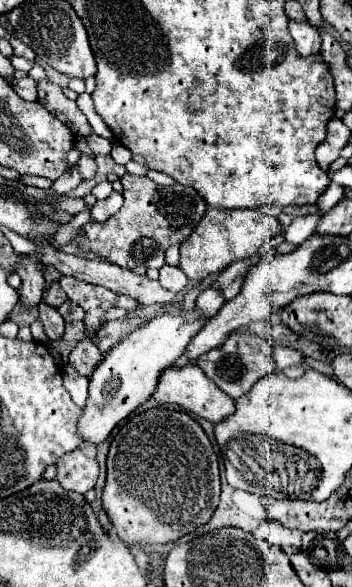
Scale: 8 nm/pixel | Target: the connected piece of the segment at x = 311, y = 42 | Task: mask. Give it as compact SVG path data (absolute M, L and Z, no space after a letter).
M290 21L290 35L296 43L296 49L300 55L314 55L320 53L322 47L322 39L316 27L312 27L310 23L298 23L298 21Z

